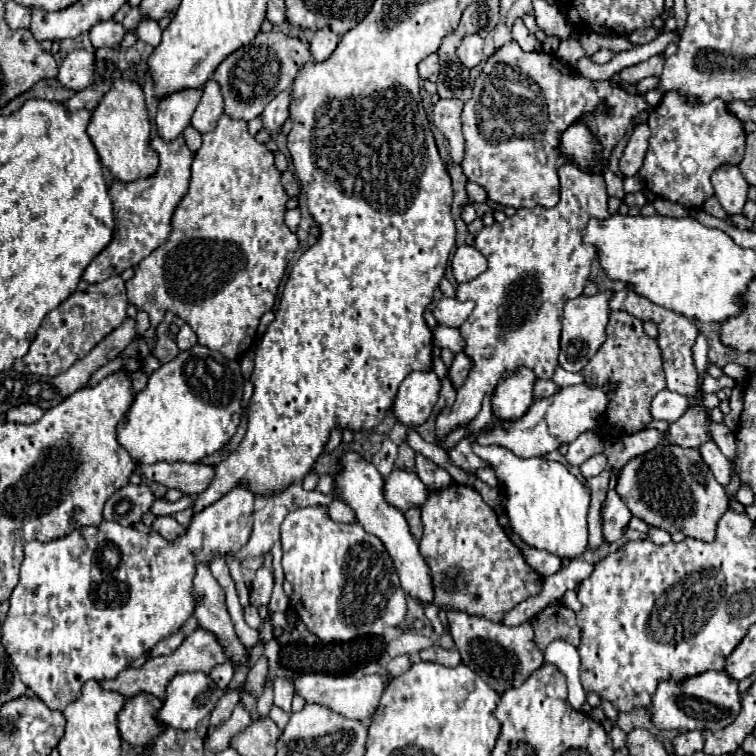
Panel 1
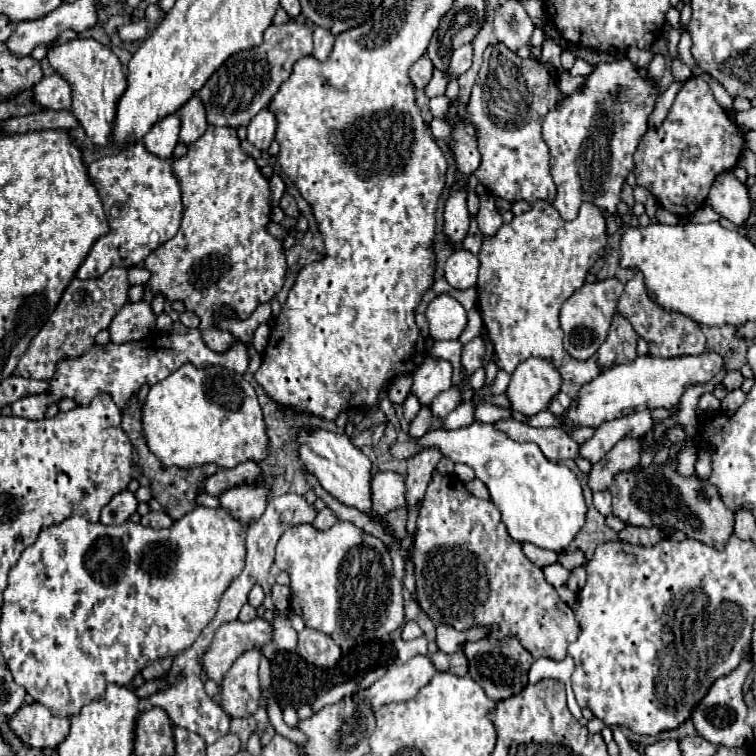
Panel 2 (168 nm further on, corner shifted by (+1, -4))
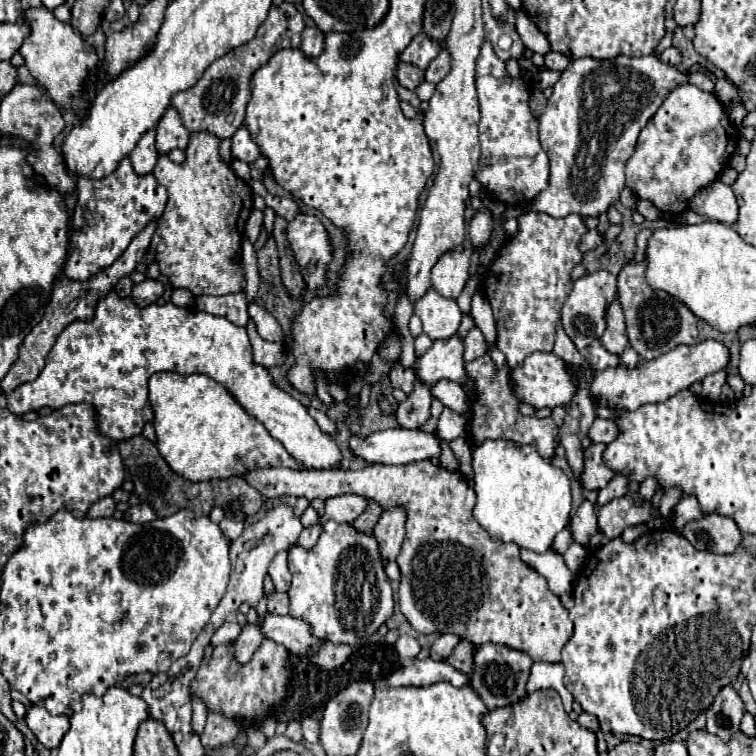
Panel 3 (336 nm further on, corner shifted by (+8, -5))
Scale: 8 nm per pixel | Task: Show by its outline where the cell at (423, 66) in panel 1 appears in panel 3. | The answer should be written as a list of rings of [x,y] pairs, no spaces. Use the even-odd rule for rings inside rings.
[[[398,63],[396,67],[396,79],[402,87],[406,89],[416,89],[422,81],[424,81],[424,71],[414,67],[414,65],[408,65],[408,63]]]

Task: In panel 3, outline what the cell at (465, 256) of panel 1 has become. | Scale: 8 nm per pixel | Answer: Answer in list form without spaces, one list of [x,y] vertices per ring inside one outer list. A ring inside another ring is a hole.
[[[448,251],[432,269],[432,287],[448,299],[458,299],[470,267],[470,251]]]

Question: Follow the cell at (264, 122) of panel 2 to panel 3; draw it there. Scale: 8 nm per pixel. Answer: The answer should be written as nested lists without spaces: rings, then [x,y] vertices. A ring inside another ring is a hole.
[[[240,127],[232,135],[232,157],[240,159],[244,163],[254,163],[260,157],[258,145],[252,141],[248,129],[244,129],[244,127]]]

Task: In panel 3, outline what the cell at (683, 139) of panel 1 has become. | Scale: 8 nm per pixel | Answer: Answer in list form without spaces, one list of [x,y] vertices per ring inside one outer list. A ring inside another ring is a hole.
[[[690,83],[680,85],[674,91],[670,91],[666,101],[654,113],[652,121],[648,121],[648,125],[642,129],[636,151],[626,163],[626,187],[638,199],[652,201],[660,211],[678,215],[686,211],[688,201],[694,197],[694,193],[702,187],[708,187],[718,177],[718,173],[728,165],[730,155],[736,151],[736,145],[738,129],[730,123],[716,95],[700,91],[696,85]]]

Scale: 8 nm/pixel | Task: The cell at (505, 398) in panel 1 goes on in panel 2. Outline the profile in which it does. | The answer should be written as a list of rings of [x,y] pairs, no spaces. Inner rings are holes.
[[[531,358],[521,362],[511,374],[511,382],[505,394],[511,402],[511,410],[525,416],[535,416],[549,406],[559,388],[561,380],[557,368],[553,368],[549,360]]]

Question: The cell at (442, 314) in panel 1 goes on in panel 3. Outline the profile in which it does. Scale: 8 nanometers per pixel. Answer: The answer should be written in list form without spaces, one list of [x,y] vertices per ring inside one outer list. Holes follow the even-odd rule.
[[[430,289],[416,305],[414,313],[422,319],[424,333],[430,339],[448,339],[458,331],[462,311],[454,299],[440,297],[434,289]]]

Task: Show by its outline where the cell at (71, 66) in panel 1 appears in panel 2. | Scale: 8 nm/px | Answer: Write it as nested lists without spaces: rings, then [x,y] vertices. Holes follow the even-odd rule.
[[[61,74],[43,78],[33,90],[35,90],[35,102],[39,102],[45,108],[51,110],[71,108],[71,84]]]

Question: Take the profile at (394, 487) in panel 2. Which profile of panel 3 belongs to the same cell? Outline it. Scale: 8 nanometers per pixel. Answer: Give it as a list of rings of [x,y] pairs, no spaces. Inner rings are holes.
[[[340,495],[324,501],[324,513],[320,517],[320,523],[326,521],[338,521],[338,523],[352,523],[364,509],[366,509],[366,497],[360,495]]]

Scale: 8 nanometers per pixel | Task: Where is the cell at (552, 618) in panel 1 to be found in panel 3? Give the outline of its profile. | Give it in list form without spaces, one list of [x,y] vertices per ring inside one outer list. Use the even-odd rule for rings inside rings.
[[[424,459],[424,461],[416,461],[416,463],[408,463],[408,465],[374,463],[374,465],[368,465],[368,467],[360,469],[360,471],[342,471],[342,469],[328,469],[328,471],[300,469],[300,471],[294,471],[294,469],[286,469],[286,467],[272,467],[272,469],[250,471],[250,473],[246,473],[244,479],[254,489],[258,489],[262,497],[268,497],[268,499],[282,497],[282,495],[294,495],[294,497],[306,497],[308,501],[314,501],[314,499],[338,497],[338,495],[344,495],[344,493],[356,493],[356,495],[362,495],[366,499],[374,499],[384,511],[386,509],[394,509],[394,507],[404,507],[406,509],[406,537],[404,537],[402,551],[398,553],[396,561],[398,561],[400,571],[402,571],[402,579],[400,579],[400,609],[402,609],[404,617],[410,621],[410,625],[422,635],[428,635],[428,633],[452,633],[452,635],[458,635],[462,639],[472,641],[474,645],[484,645],[484,643],[492,641],[492,643],[498,643],[498,645],[506,645],[510,649],[524,651],[524,653],[528,653],[532,657],[532,661],[560,663],[560,651],[562,651],[562,647],[566,645],[566,641],[572,635],[572,621],[568,619],[568,611],[562,607],[560,599],[548,589],[544,577],[540,577],[532,567],[528,567],[528,565],[524,565],[524,561],[520,561],[520,549],[516,545],[512,545],[512,543],[496,543],[496,541],[492,541],[488,537],[488,533],[484,533],[484,529],[480,529],[480,525],[472,517],[472,509],[474,509],[474,503],[476,503],[476,493],[474,493],[474,489],[468,487],[468,481],[466,481],[466,477],[460,471],[448,471],[448,469],[440,467],[440,465],[434,465],[430,459]]]

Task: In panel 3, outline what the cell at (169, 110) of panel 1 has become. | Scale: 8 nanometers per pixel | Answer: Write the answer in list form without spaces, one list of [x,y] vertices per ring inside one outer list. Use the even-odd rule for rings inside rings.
[[[150,129],[140,141],[138,145],[134,147],[134,151],[130,153],[130,163],[132,163],[132,169],[138,173],[138,175],[146,175],[154,169],[156,161],[158,161],[158,153],[156,153],[156,145],[154,145],[154,129]]]

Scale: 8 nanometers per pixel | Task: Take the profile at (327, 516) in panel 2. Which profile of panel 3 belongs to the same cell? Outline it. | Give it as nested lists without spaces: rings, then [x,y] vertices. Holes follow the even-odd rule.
[[[318,523],[318,525],[314,525],[314,527],[304,529],[304,531],[302,531],[302,535],[300,535],[298,545],[300,545],[300,547],[304,547],[304,549],[312,549],[312,547],[316,545],[316,541],[318,541],[320,531],[322,531],[322,525],[320,525],[320,523]]]

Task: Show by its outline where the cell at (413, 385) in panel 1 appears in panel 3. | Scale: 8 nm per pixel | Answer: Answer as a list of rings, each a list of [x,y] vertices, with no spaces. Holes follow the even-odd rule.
[[[454,333],[448,339],[438,339],[434,345],[420,357],[416,375],[422,383],[432,387],[440,379],[450,379],[464,385],[470,377],[464,371],[464,341]]]

